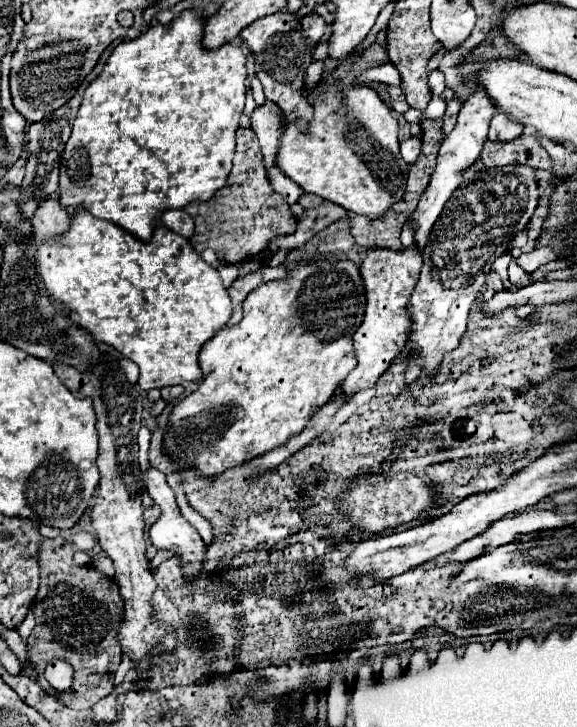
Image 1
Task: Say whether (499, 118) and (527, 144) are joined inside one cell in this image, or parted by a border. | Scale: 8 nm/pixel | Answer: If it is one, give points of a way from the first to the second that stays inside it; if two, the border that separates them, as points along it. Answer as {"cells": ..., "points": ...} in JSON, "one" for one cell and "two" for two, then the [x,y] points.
{"cells":"two","points":[[488,139],[492,141],[501,141],[505,143],[506,141],[515,140],[515,138],[522,136],[526,131]]}

